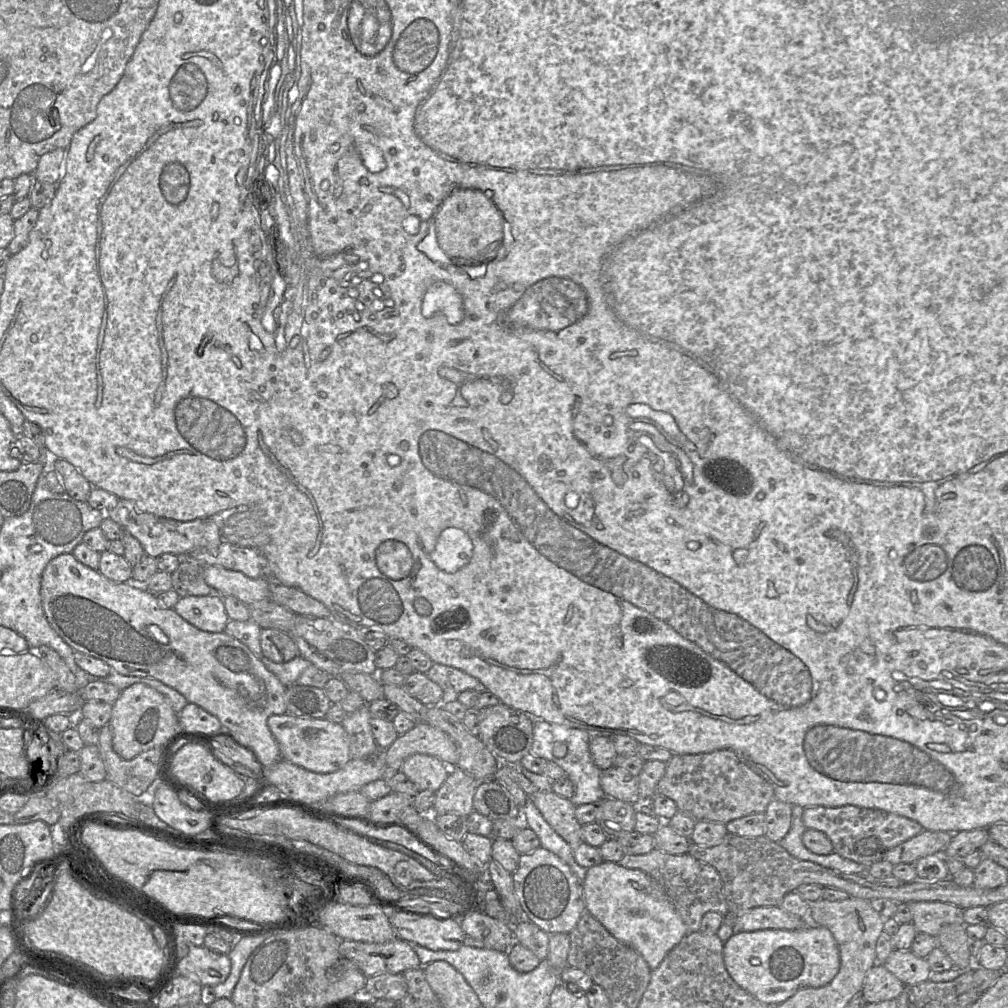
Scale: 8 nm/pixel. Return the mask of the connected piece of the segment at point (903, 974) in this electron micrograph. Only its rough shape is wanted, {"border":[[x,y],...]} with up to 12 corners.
{"border":[[893,950],[883,963],[904,985],[928,980],[926,959]]}

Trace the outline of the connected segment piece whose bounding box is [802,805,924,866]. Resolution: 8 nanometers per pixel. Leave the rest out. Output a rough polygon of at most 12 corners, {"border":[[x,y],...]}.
{"border":[[854,805],[806,807],[807,829],[866,866],[924,830]]}

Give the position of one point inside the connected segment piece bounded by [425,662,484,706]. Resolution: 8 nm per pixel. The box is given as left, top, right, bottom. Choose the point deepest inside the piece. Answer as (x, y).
(453, 681)

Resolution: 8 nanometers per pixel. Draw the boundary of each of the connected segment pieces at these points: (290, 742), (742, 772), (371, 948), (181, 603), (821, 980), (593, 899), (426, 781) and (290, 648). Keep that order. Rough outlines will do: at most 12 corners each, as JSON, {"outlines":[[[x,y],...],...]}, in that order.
{"outlines":[[[271,715],[281,759],[330,773],[351,760],[348,735],[326,718]],[[729,749],[673,754],[656,793],[696,822],[764,813],[772,786]],[[341,940],[366,978],[421,967],[411,944]],[[217,593],[181,597],[173,609],[196,628],[223,632],[230,620]],[[736,931],[731,978],[770,1006],[827,985],[840,969],[833,934]],[[587,868],[585,911],[656,969],[689,933],[641,870]],[[416,753],[401,771],[419,791],[437,791],[450,768]],[[264,628],[263,655],[276,663],[299,655],[288,632]]]}

